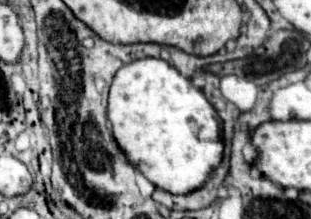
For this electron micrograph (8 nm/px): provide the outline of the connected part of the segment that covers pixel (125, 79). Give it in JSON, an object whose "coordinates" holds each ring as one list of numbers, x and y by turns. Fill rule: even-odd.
{"coordinates":[[138,59,118,71,110,87,108,119,128,161,158,189,172,195,202,189,222,163,224,143,216,109,188,77,162,59]]}

